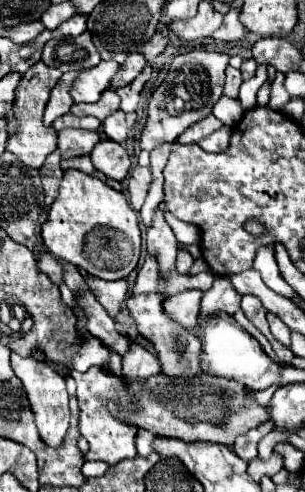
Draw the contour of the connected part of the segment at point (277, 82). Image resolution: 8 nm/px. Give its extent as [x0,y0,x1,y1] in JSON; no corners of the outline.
[269,72,289,110]

